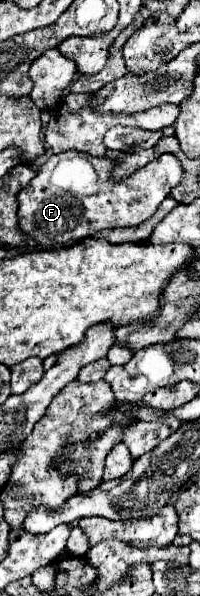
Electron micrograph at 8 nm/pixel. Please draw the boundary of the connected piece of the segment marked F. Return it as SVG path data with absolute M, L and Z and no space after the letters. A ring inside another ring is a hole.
M79 151L51 155L31 183L17 195L17 217L23 235L35 239L43 249L57 249L79 243L103 229L141 225L155 215L161 201L183 179L183 169L173 153L163 153L123 181L115 181L113 169L115 161L107 157L99 159Z

